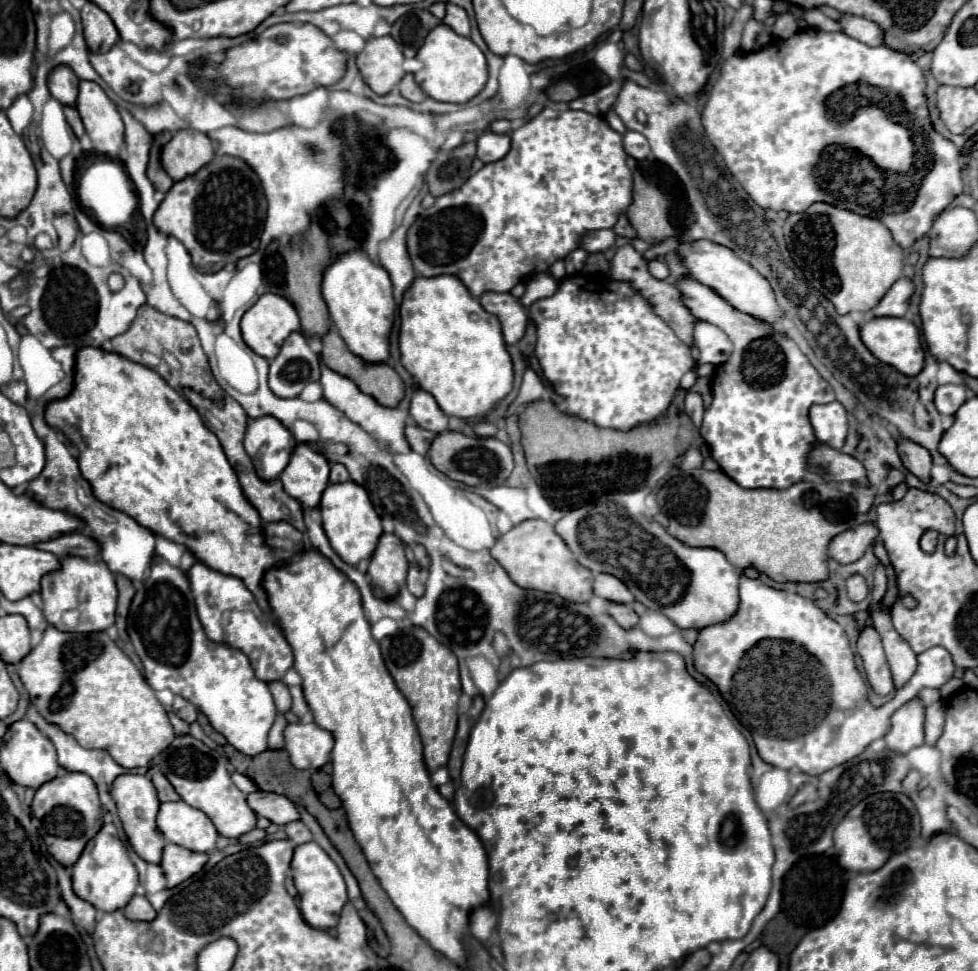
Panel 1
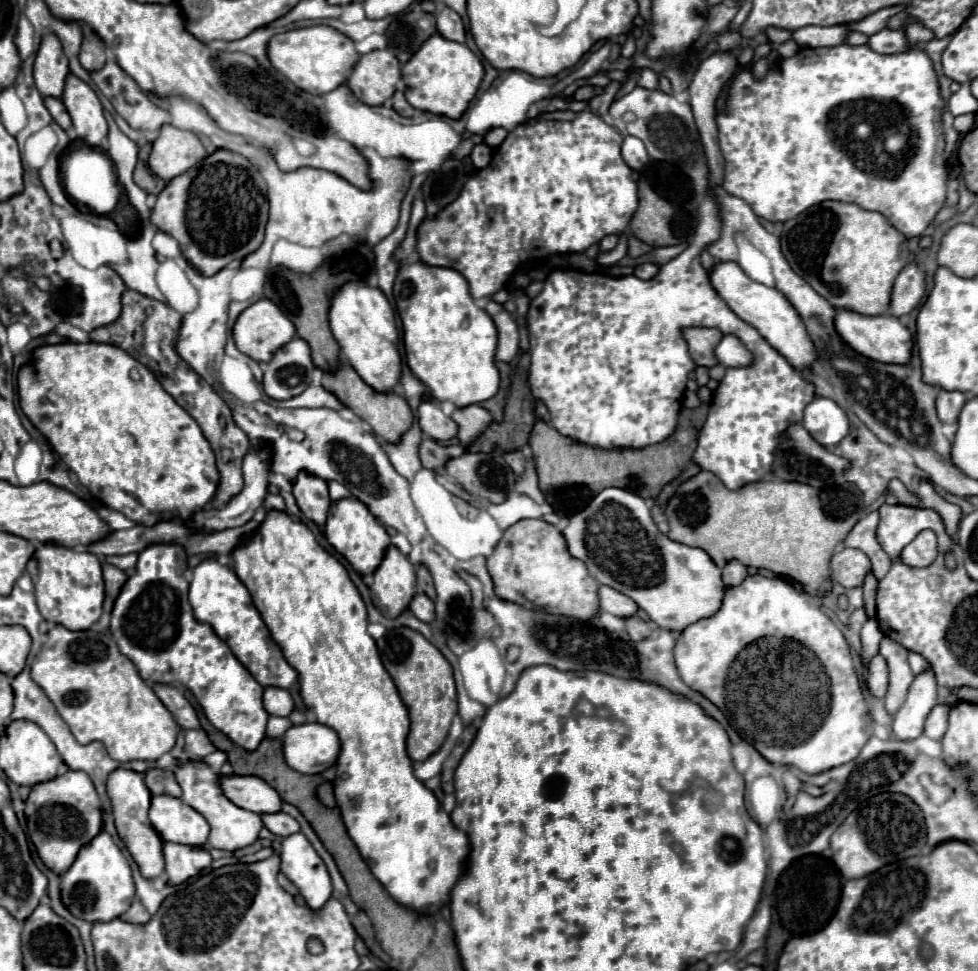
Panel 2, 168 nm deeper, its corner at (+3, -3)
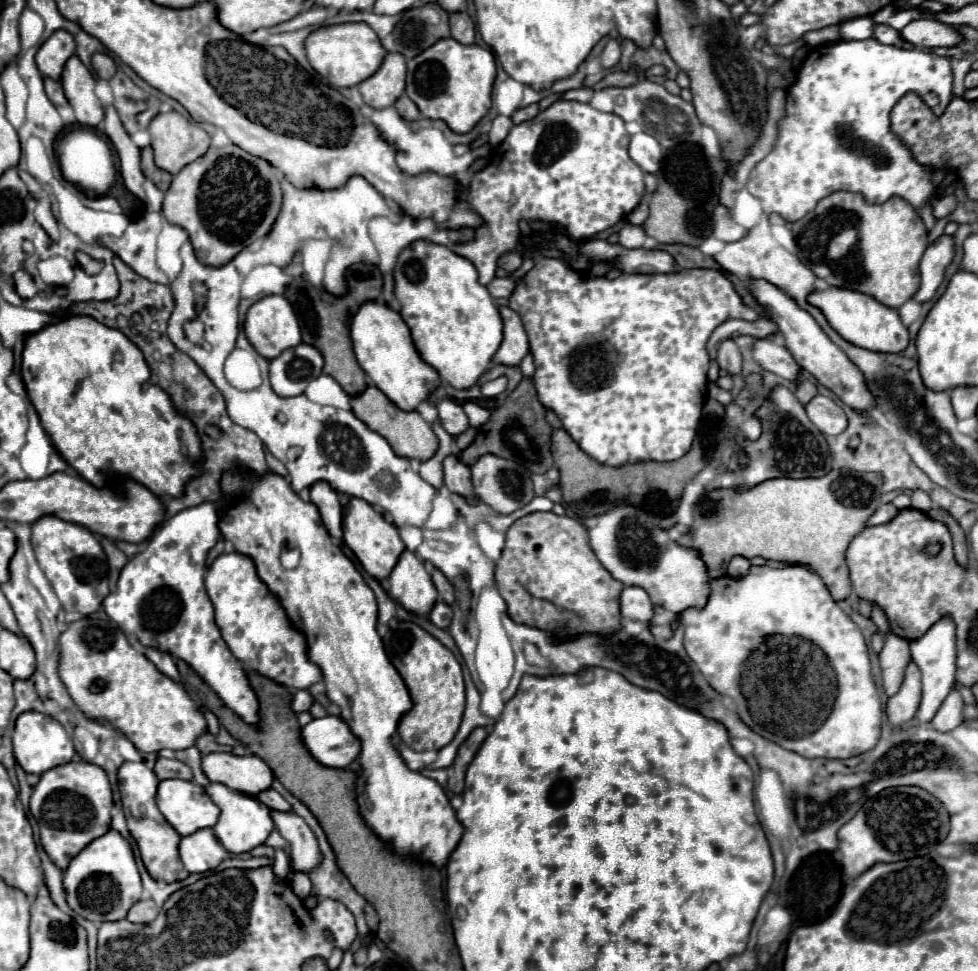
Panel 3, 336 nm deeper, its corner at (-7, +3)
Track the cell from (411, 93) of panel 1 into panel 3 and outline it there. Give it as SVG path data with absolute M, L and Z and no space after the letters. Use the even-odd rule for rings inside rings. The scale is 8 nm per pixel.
M406 94L400 96L400 100L398 100L394 106L396 106L398 114L400 114L404 120L418 120L418 118L420 118L420 110L416 108L416 104L414 104Z

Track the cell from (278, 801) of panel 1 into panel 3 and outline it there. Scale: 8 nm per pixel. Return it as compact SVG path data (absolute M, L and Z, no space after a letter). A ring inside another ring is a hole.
M210 752L202 756L202 772L210 782L222 782L248 796L270 788L274 778L268 764L256 754L234 756L228 752Z

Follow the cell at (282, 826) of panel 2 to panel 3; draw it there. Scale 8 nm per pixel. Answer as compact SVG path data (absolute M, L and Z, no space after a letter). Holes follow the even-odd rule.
M268 788L268 790L262 790L258 792L258 800L264 802L268 808L274 808L274 810L290 810L290 804L274 790L274 788Z

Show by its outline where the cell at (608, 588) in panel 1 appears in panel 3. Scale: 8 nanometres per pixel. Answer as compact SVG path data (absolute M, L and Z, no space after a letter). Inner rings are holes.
M624 588L620 596L622 616L636 622L650 622L654 616L654 606L642 588Z

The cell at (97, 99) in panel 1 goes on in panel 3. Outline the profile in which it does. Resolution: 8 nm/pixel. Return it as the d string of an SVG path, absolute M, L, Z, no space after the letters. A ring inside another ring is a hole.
M72 56L62 70L60 82L64 86L64 94L68 104L74 108L76 122L82 126L98 126L104 120L104 106L94 94L96 80L90 70L80 62L78 56Z

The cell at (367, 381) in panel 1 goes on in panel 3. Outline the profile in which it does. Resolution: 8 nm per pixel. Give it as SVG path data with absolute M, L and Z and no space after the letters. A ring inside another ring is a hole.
M368 386L360 396L352 398L350 404L352 404L352 412L356 414L358 420L362 420L370 430L378 432L380 436L384 436L390 442L396 456L414 458L418 462L424 462L436 454L438 438L432 432L432 426L426 420L422 420L422 416L418 412L404 412L398 406L394 406L378 388Z

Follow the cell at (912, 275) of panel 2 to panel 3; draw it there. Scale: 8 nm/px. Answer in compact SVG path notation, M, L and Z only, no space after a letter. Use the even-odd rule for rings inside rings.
M948 234L940 236L936 242L932 242L926 248L926 252L920 260L922 284L920 284L918 292L914 294L916 302L928 302L934 296L936 288L944 280L946 266L952 262L952 258L954 258L954 238Z

